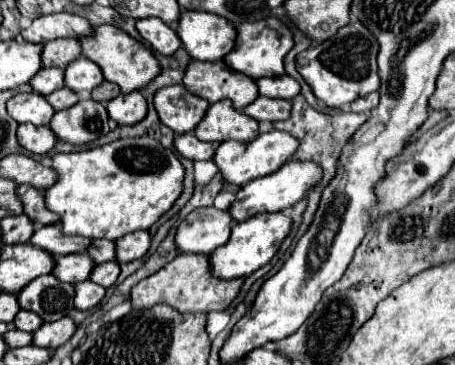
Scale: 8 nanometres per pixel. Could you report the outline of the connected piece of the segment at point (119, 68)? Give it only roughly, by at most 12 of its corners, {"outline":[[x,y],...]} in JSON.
{"outline":[[112,24],[84,36],[104,78],[92,100],[140,90],[160,72],[152,50]]}

